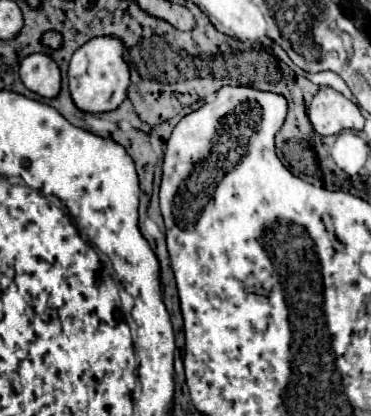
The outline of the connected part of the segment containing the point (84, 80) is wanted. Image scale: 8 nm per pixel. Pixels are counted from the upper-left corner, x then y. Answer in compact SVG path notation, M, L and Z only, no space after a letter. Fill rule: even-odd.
M99 36L85 42L69 62L69 90L73 102L83 112L109 112L115 110L125 98L129 88L129 66L123 60L123 42L115 36Z

